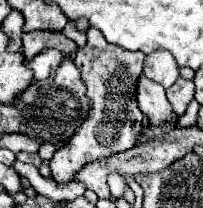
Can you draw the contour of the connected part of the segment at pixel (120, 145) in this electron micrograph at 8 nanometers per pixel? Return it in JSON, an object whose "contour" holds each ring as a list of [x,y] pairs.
{"contour":[[[87,30],[87,44],[75,54],[75,64],[79,66],[81,76],[87,84],[91,114],[75,132],[73,140],[57,148],[55,156],[51,158],[51,178],[57,184],[71,182],[87,162],[95,162],[99,158],[107,158],[135,146],[143,126],[143,114],[135,102],[135,86],[137,78],[143,74],[143,58],[143,52],[131,52],[121,46],[107,44],[99,30]]]}

